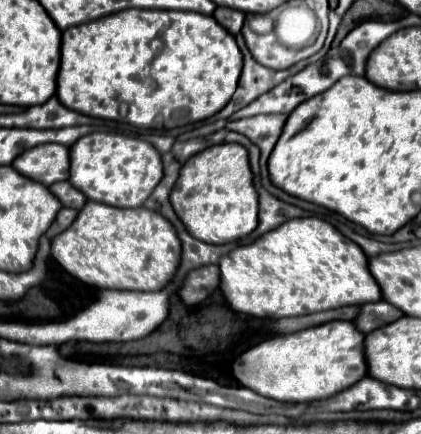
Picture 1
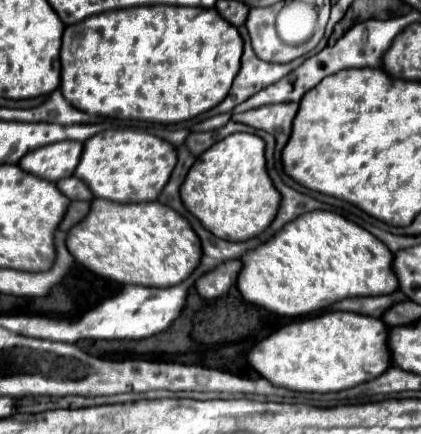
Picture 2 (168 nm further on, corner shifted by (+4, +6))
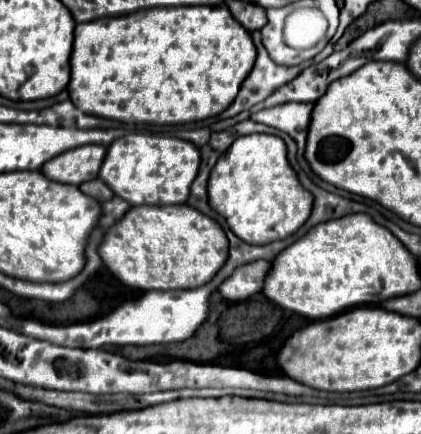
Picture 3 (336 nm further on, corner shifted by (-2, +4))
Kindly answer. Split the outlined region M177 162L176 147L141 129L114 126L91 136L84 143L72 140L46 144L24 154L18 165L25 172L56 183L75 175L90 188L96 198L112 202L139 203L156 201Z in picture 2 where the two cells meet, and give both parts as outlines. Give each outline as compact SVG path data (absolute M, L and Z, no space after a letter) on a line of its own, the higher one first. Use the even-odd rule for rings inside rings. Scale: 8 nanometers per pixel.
M114 126L84 142L74 175L90 188L96 198L112 202L156 201L177 162L176 147L141 129Z
M72 140L46 144L45 147L35 148L24 154L19 159L18 165L29 174L56 183L74 175L82 151L84 151L84 143L76 143Z

